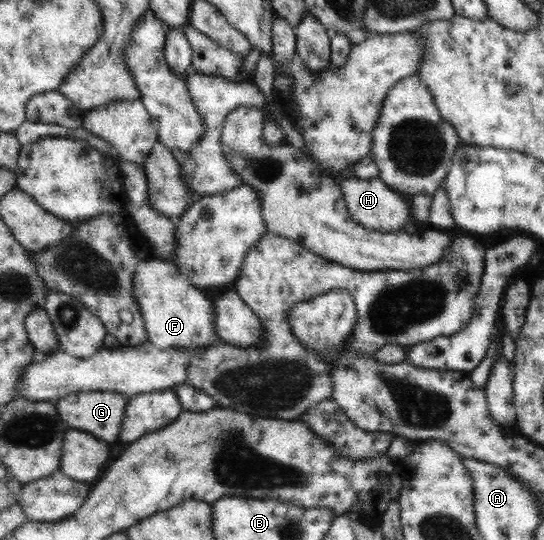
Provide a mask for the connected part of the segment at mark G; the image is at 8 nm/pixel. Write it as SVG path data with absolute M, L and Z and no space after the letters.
M88 391L83 393L68 393L58 399L54 404L59 417L70 428L86 430L100 440L116 442L120 434L122 419L125 415L126 405L130 397L112 391Z

